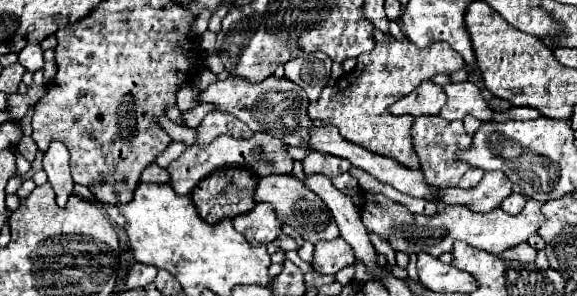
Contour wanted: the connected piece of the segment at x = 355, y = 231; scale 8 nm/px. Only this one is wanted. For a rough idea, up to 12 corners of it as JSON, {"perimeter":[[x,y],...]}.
{"perimeter":[[307,176],[337,220],[341,236],[371,272],[375,248],[353,198],[339,192],[327,176]]}

